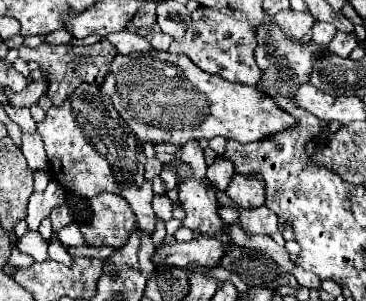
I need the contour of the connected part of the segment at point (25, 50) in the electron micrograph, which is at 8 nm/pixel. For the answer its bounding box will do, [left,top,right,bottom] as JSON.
[19,39,117,103]

